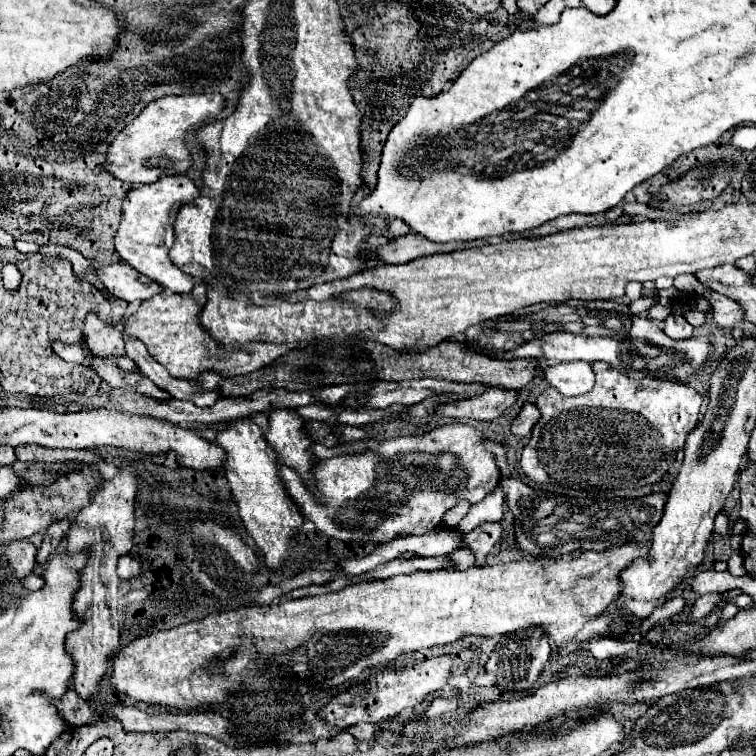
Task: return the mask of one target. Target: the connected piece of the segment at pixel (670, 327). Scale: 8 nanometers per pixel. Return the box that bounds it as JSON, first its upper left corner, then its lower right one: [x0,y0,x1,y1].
[664,315,694,339]

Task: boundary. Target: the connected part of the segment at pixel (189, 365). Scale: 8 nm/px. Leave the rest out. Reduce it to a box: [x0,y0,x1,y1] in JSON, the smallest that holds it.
[124,285,260,379]

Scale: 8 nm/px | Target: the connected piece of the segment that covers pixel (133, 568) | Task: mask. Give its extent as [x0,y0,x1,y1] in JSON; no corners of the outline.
[117,555,140,579]

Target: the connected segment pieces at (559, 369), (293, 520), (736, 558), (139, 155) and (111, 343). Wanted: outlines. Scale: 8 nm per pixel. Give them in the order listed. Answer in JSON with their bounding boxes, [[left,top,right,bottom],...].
[[544,361,594,397],[216,419,304,569],[728,551,744,575],[102,93,222,185],[84,315,124,357]]

